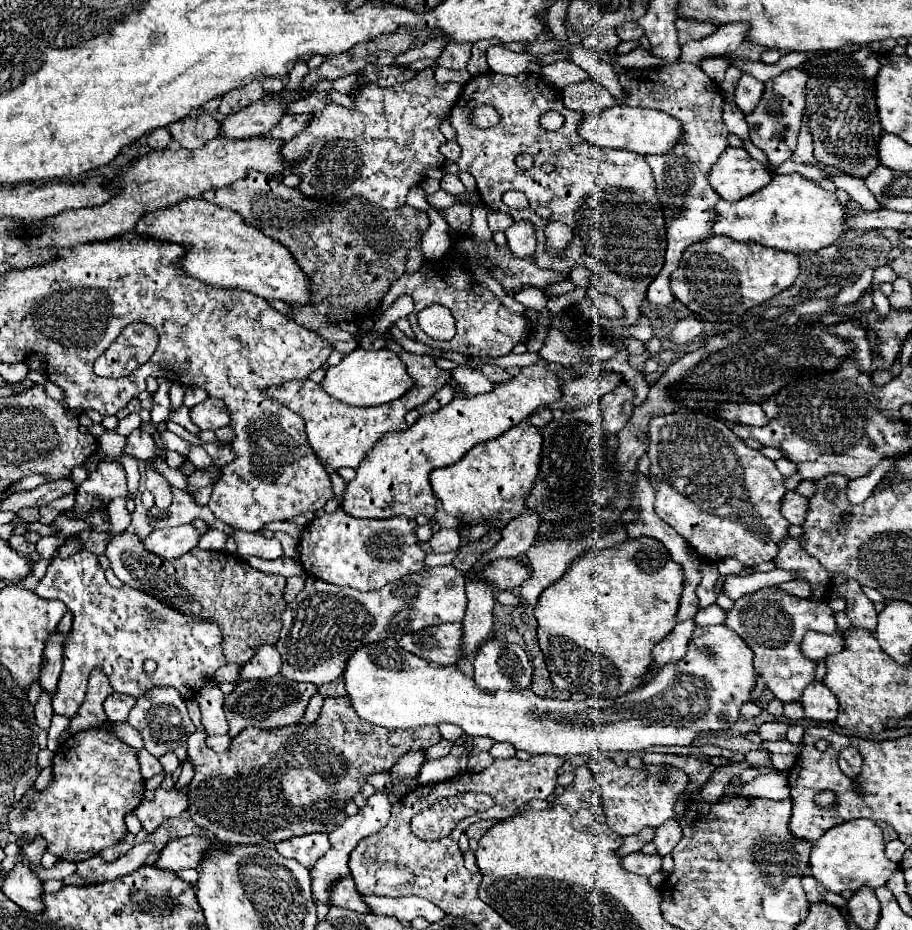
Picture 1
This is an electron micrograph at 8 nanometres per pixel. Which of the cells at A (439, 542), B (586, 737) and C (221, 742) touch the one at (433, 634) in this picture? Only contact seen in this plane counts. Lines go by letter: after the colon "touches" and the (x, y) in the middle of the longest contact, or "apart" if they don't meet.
A: apart
B: touches (422, 658)
C: apart

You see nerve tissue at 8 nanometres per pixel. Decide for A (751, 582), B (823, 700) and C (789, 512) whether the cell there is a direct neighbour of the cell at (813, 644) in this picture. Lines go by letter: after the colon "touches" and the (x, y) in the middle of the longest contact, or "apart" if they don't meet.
A: apart
B: apart
C: apart

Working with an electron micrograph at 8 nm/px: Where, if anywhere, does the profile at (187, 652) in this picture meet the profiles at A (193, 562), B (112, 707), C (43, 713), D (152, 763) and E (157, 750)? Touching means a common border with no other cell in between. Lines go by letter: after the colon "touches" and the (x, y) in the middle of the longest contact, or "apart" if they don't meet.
A: touches (183, 614)
B: touches (124, 694)
C: touches (52, 706)
D: apart
E: touches (165, 686)

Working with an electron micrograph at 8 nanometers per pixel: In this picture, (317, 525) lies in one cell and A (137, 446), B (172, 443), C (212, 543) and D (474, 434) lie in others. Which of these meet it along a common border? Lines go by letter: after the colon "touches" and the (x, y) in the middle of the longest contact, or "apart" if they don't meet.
A: apart
B: apart
C: apart
D: touches (375, 518)

